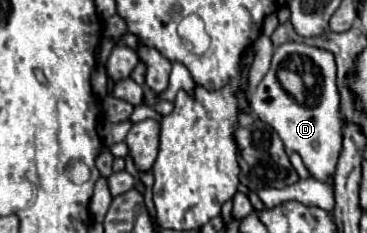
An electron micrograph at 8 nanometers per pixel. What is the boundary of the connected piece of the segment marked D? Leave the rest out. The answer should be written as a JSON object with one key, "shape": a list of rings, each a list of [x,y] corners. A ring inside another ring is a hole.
{"shape":[[[287,42],[281,44],[271,60],[271,68],[249,96],[249,106],[257,114],[259,120],[267,122],[283,140],[289,152],[297,152],[303,158],[303,164],[313,174],[313,178],[323,182],[333,182],[335,164],[341,152],[341,138],[343,138],[343,124],[341,124],[341,110],[339,110],[339,90],[337,90],[337,68],[335,58],[331,52],[307,46],[301,42]],[[279,70],[291,70],[303,78],[305,86],[305,100],[303,104],[297,102],[279,82]]]}

